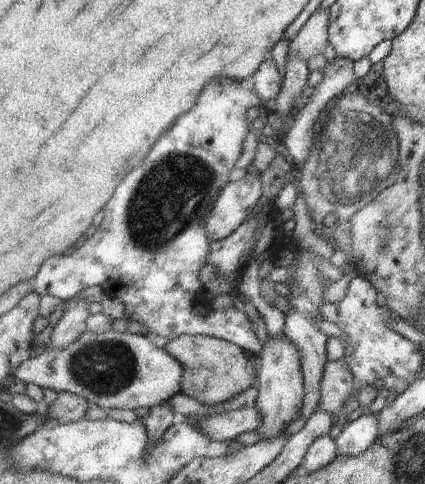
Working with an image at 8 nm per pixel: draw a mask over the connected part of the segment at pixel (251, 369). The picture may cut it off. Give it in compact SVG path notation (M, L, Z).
M185 335L176 338L174 341L168 341L164 349L185 367L180 392L201 404L217 405L223 404L223 402L229 402L231 398L239 396L247 388L257 385L255 375L258 374L259 370L257 370L257 362L255 362L256 356L250 354L243 347L237 346L235 343L226 341L225 339L207 335Z

